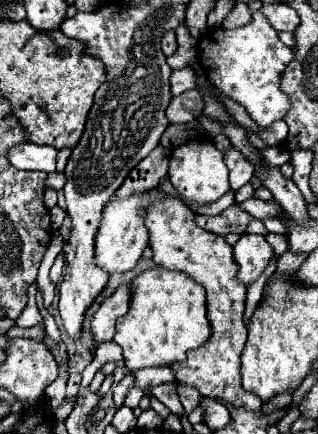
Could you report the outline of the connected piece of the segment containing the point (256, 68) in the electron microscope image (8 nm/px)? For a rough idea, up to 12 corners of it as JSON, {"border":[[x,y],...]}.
{"border":[[262,11],[208,29],[200,65],[260,127],[284,119],[294,51]]}

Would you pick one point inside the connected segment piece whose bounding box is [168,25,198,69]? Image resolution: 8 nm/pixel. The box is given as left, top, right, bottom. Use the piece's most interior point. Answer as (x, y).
(187, 46)

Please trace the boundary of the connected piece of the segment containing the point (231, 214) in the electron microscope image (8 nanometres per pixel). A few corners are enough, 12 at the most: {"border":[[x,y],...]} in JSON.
{"border":[[232,203],[216,217],[196,215],[194,221],[214,235],[246,233],[254,217]]}

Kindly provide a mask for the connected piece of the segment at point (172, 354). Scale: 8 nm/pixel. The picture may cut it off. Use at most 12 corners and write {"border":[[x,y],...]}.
{"border":[[156,265],[114,341],[130,371],[186,361],[212,331],[206,291]]}

